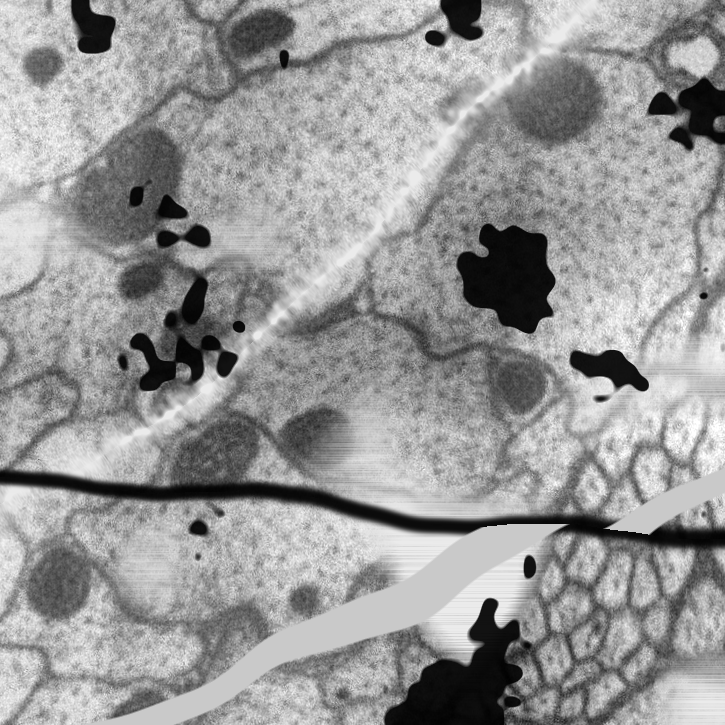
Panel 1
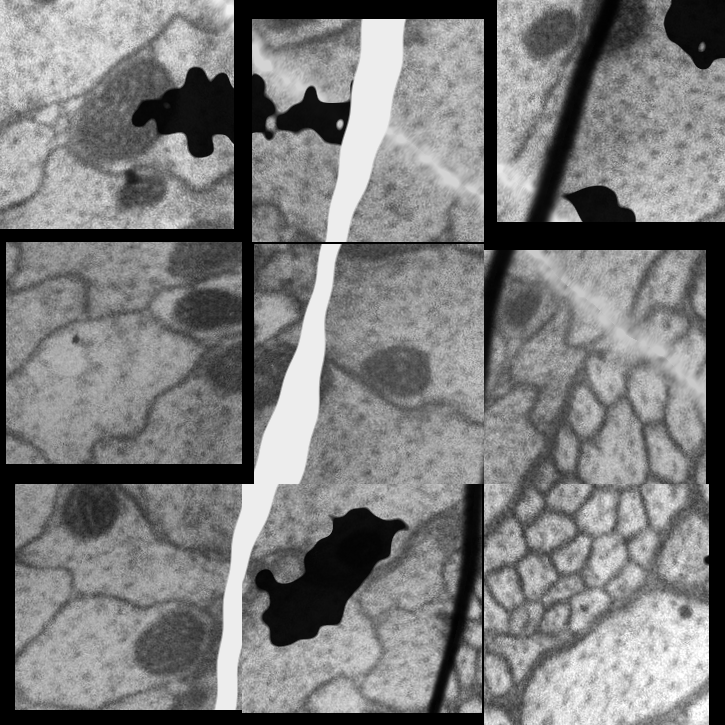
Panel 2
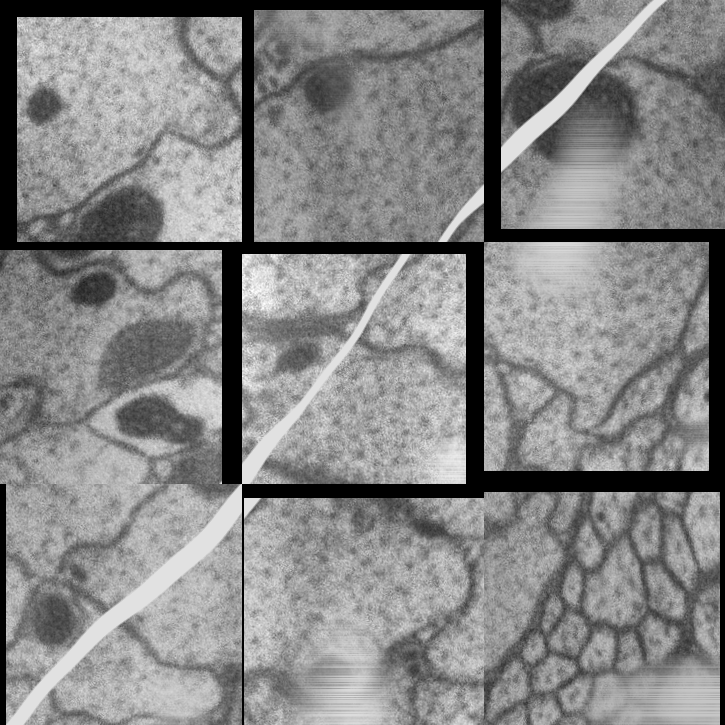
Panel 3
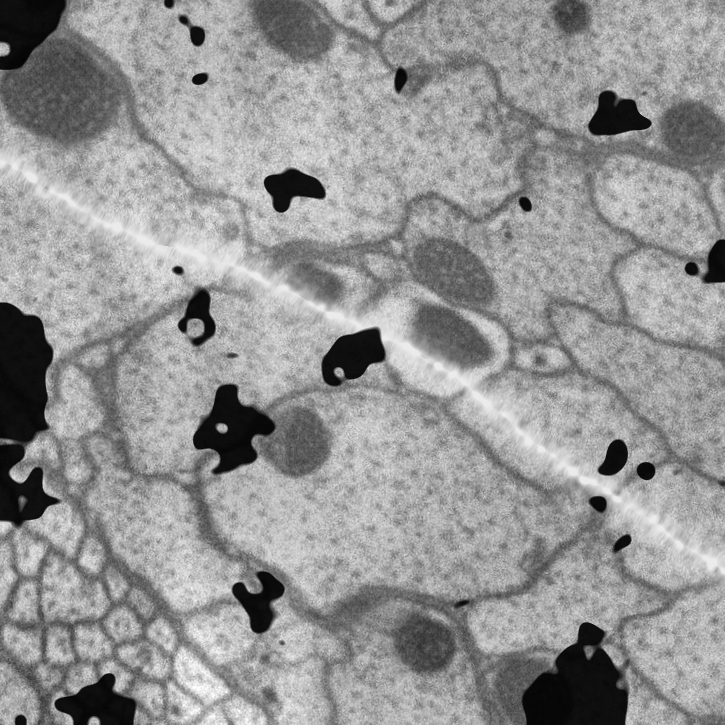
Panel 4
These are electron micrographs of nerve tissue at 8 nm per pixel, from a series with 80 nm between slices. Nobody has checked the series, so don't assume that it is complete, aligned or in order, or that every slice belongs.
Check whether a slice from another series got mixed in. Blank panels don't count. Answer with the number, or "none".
none

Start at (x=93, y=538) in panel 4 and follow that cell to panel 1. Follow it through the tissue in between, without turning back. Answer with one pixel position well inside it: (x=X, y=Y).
(x=589, y=490)

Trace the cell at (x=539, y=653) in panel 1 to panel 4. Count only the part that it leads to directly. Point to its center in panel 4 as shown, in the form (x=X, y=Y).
(x=150, y=694)

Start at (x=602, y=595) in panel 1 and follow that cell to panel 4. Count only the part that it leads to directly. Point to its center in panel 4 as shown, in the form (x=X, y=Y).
(x=92, y=644)

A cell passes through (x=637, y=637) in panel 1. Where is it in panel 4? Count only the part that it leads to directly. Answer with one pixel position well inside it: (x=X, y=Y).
(x=81, y=680)

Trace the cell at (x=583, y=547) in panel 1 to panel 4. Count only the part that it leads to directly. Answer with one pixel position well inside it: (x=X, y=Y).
(x=123, y=624)

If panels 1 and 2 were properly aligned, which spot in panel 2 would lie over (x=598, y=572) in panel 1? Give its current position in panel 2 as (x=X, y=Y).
(x=578, y=492)

